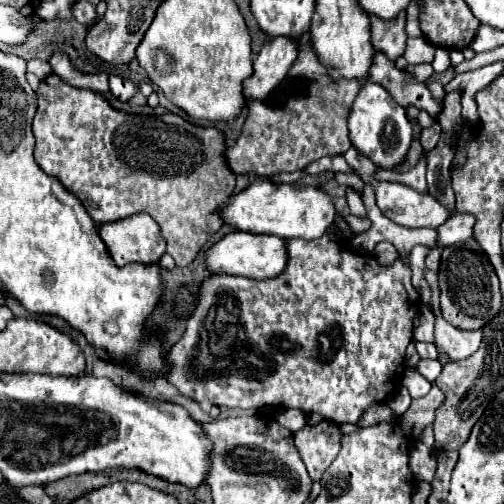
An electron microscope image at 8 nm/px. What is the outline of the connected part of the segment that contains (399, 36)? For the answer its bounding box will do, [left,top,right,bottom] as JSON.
[370,13,406,61]

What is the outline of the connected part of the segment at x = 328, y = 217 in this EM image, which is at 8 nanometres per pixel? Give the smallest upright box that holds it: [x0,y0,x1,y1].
[222,179,338,239]

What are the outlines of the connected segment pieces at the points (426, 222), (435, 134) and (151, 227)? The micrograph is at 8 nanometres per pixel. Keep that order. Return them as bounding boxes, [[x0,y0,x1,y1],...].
[[370,179,452,229],[420,123,442,154],[100,213,166,267]]

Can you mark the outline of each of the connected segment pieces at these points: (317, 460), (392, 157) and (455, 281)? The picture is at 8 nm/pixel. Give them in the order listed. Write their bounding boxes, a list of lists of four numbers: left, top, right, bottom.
[[294,421,340,481],[348,83,412,169],[438,241,502,329]]

